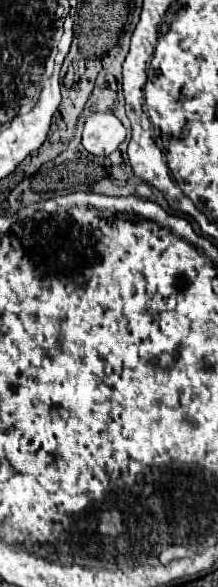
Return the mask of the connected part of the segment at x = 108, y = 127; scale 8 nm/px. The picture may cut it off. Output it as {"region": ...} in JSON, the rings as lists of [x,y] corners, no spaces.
{"region":[[[91,113],[83,129],[83,147],[91,155],[111,155],[125,141],[125,127],[113,113]]]}

